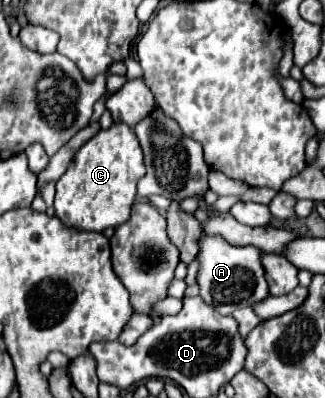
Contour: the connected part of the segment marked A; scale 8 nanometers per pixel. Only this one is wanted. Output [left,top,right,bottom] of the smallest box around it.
[199,236,269,314]

